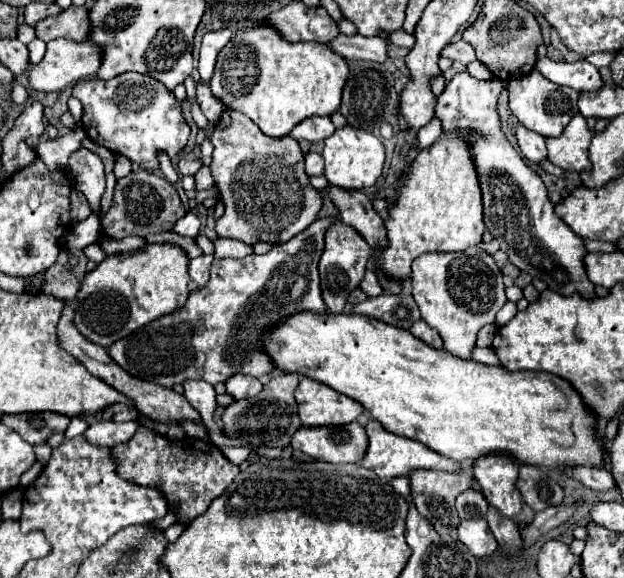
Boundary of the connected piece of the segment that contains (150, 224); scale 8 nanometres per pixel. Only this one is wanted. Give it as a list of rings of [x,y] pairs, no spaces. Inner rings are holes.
[[[132,172],[116,182],[114,188],[114,198],[112,206],[108,212],[98,214],[100,216],[100,226],[104,236],[112,240],[122,240],[126,236],[142,236],[146,238],[148,234],[158,234],[158,232],[170,232],[174,224],[186,216],[186,206],[180,202],[180,196],[166,178],[154,174],[154,172]]]

